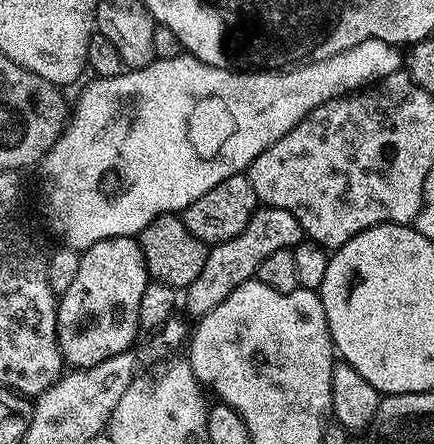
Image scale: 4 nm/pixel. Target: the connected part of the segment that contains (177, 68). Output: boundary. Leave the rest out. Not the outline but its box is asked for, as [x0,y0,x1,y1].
[43,38,403,252]

